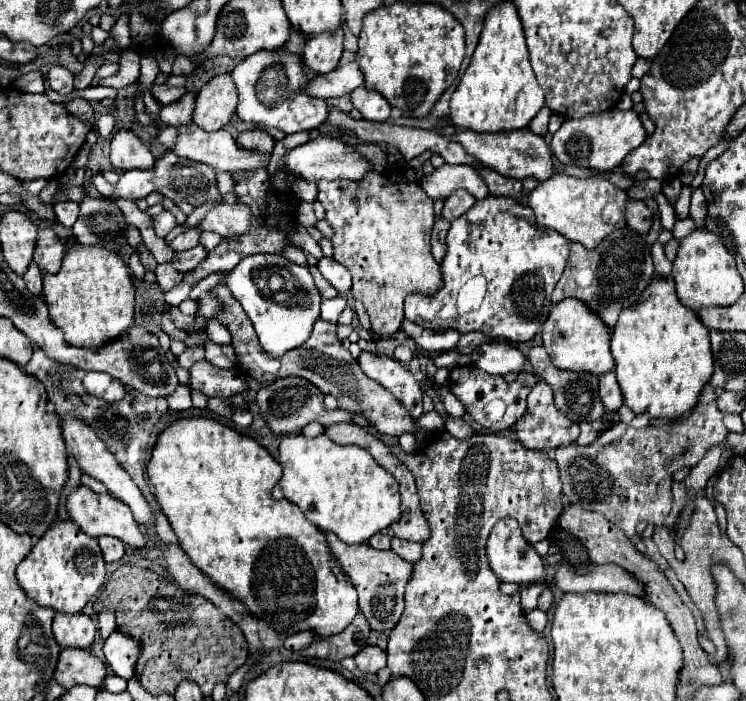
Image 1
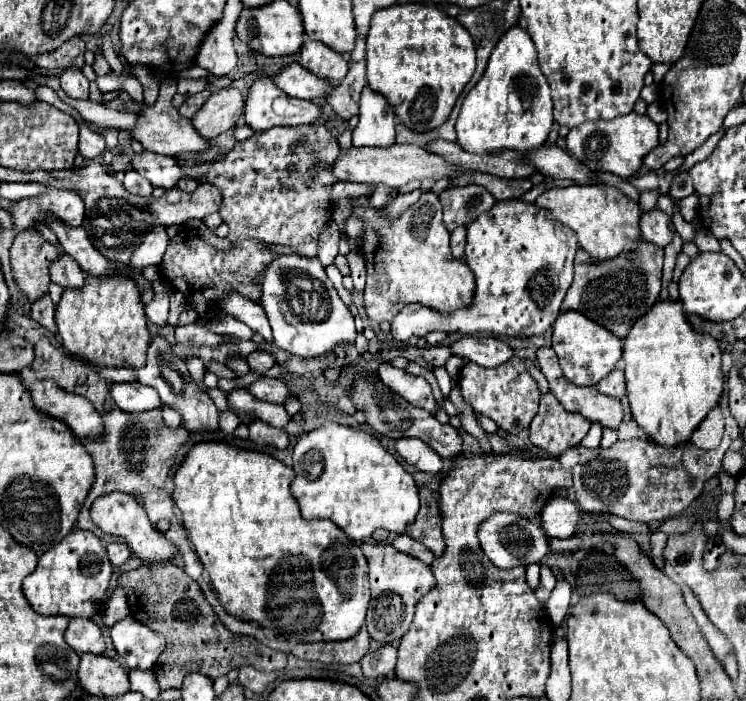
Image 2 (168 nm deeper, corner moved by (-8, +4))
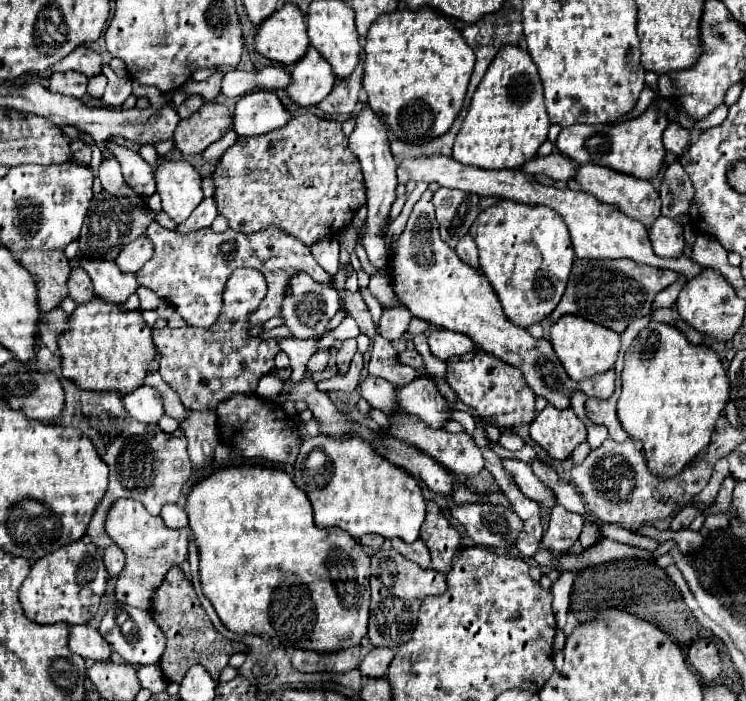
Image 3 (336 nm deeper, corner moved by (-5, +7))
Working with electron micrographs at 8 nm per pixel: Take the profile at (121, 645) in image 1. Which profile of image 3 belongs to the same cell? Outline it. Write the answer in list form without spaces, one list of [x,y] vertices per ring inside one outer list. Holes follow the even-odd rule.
[[[115,603],[103,617],[99,633],[107,643],[129,663],[129,665],[147,665],[147,663],[159,663],[163,649],[165,649],[165,635],[163,631],[153,623],[151,615],[147,611]]]

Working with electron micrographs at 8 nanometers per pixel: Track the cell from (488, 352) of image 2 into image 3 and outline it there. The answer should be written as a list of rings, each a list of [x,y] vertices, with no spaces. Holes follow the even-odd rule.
[[[445,329],[433,331],[429,335],[429,347],[431,347],[431,353],[441,361],[447,361],[453,355],[461,357],[465,353],[477,353],[477,345],[473,345],[469,337],[465,337],[463,333],[445,331]]]

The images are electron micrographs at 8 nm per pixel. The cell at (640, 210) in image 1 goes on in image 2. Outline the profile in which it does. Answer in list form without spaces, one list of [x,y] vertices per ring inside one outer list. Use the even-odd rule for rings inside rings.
[[[654,208],[652,212],[644,212],[640,218],[640,230],[642,230],[642,238],[664,248],[672,242],[674,238],[674,226],[672,226],[672,218],[668,214],[664,214],[662,210]]]

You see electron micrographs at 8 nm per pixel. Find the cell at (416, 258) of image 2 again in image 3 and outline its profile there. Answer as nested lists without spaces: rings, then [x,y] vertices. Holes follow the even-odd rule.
[[[425,191],[423,197],[415,203],[411,217],[407,221],[405,231],[399,235],[397,243],[393,245],[393,253],[389,255],[389,275],[391,275],[391,287],[397,295],[397,299],[411,311],[413,317],[419,317],[435,327],[443,327],[455,333],[463,333],[473,339],[473,343],[501,361],[507,361],[509,365],[521,369],[525,381],[535,391],[535,395],[541,395],[549,401],[549,405],[557,409],[569,407],[569,399],[573,389],[581,389],[587,397],[607,399],[613,395],[613,381],[615,371],[609,369],[597,377],[591,377],[583,381],[581,385],[575,385],[563,365],[559,363],[553,347],[545,339],[535,339],[529,335],[527,329],[517,327],[505,319],[501,313],[499,299],[489,285],[487,277],[465,265],[445,241],[441,241],[437,221],[435,221],[435,209],[431,203],[433,193]]]

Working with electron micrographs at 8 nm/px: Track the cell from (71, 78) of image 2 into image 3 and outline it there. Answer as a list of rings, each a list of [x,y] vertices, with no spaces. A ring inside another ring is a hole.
[[[63,71],[51,75],[49,91],[69,95],[69,97],[83,97],[87,93],[87,77],[77,71]]]

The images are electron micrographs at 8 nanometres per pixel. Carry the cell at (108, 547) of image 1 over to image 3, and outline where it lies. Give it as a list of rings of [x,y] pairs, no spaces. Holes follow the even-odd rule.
[[[113,543],[113,545],[109,545],[109,547],[105,549],[103,561],[105,561],[105,567],[107,567],[109,575],[113,577],[113,575],[119,575],[119,573],[121,573],[121,569],[123,569],[123,565],[125,565],[125,555],[123,555],[121,547]]]

